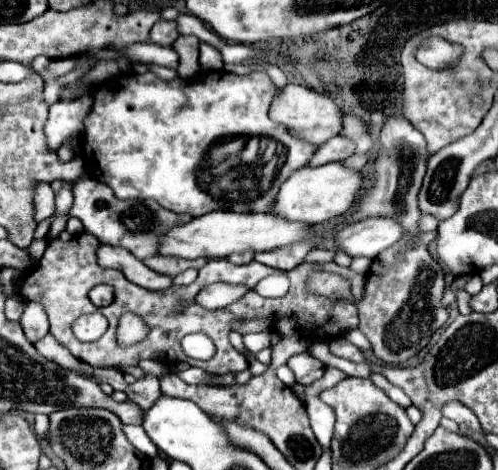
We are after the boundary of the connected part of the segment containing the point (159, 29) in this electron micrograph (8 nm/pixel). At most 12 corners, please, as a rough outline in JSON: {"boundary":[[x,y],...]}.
{"boundary":[[159,19],[151,41],[169,47],[177,37],[175,21]]}

